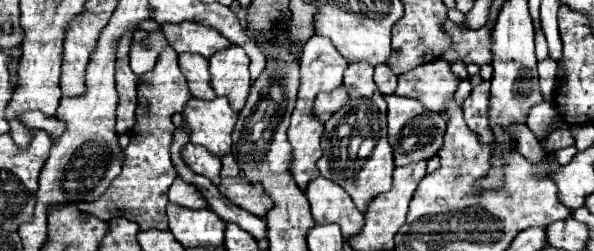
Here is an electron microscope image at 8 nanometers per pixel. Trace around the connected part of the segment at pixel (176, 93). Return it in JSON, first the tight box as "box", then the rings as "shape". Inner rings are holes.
{"box":[83,48,191,230],"shape":[[[165,48],[161,54],[161,60],[157,66],[139,76],[137,80],[137,122],[131,130],[131,142],[125,148],[125,158],[121,166],[121,174],[111,182],[111,186],[105,190],[105,194],[91,202],[85,204],[83,212],[93,212],[97,218],[111,220],[117,216],[123,216],[131,222],[137,222],[141,230],[167,230],[167,216],[165,216],[165,206],[167,206],[167,190],[177,178],[177,170],[171,162],[171,138],[173,138],[173,122],[171,116],[183,110],[183,104],[187,98],[191,98],[187,80],[182,74],[177,54],[173,48]]]}

